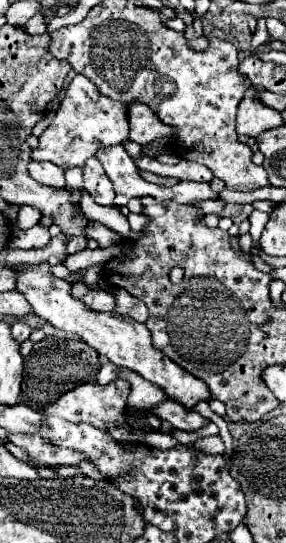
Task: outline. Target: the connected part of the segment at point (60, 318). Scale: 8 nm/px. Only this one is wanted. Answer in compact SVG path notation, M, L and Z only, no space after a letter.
M38 264L34 270L20 270L18 272L18 286L16 288L32 304L34 314L44 318L54 328L60 328L60 330L66 330L66 332L80 336L90 348L94 348L100 356L106 356L112 364L128 368L128 370L136 372L138 376L142 376L144 380L160 386L170 400L182 404L186 410L194 410L194 406L198 402L202 402L202 400L208 402L212 398L208 392L208 386L202 380L198 380L190 372L184 372L184 368L180 368L176 362L168 360L168 356L164 356L160 350L156 350L152 346L150 332L144 324L140 324L132 318L124 318L116 312L92 312L92 310L88 310L82 300L76 300L70 294L72 286L66 280L54 278L48 270L50 270L48 264Z

